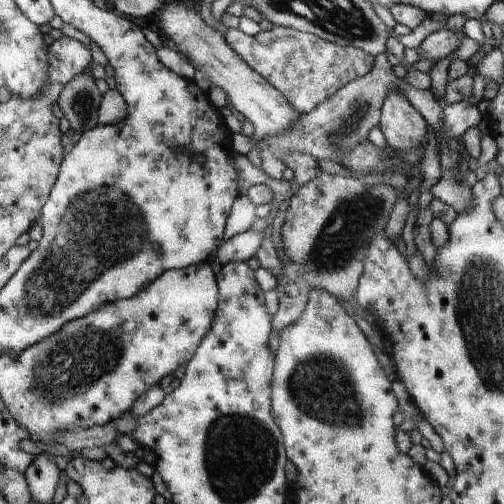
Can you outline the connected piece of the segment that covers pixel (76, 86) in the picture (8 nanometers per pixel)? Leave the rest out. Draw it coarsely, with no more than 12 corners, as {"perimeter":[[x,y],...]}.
{"perimeter":[[78,74],[58,106],[79,135],[96,127],[100,100],[94,78]]}

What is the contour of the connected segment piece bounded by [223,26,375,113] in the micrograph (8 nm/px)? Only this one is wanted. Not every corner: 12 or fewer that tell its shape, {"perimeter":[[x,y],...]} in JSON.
{"perimeter":[[293,28],[223,37],[300,113],[375,57]]}

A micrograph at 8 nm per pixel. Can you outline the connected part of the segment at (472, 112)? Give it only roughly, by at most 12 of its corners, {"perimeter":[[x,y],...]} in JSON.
{"perimeter":[[470,102],[443,104],[444,134],[461,140],[484,119]]}

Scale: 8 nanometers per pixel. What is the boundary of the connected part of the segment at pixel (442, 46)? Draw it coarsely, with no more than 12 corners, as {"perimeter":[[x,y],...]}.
{"perimeter":[[445,26],[429,34],[416,52],[438,62],[450,56],[462,42]]}

